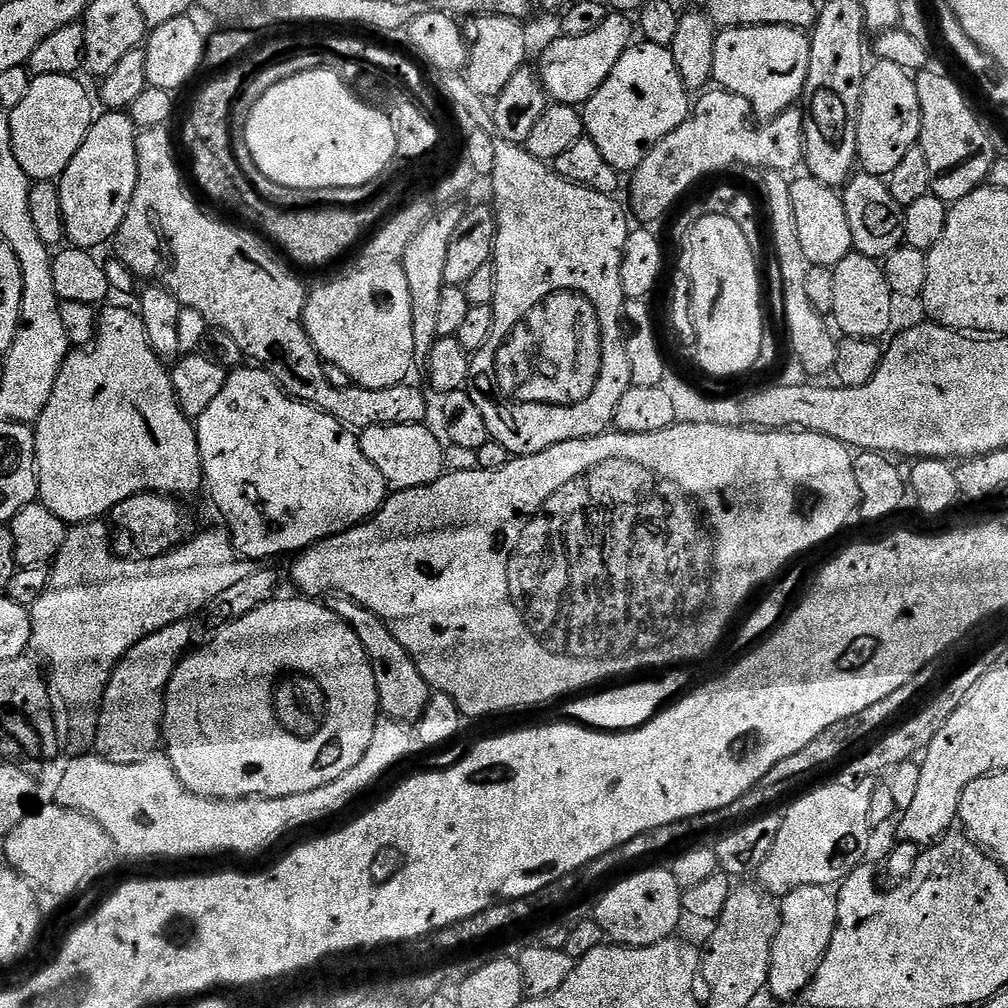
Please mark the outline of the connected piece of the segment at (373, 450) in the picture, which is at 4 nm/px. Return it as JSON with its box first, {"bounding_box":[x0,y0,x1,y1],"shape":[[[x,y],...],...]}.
{"bounding_box":[359,423,445,489],"shape":[[[427,423],[410,426],[370,426],[359,433],[360,449],[382,474],[389,489],[417,488],[443,476],[445,445],[428,429]]]}

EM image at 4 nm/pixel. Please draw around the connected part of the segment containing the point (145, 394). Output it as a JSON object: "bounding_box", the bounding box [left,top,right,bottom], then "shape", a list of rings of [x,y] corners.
{"bounding_box":[35,307,204,526],"shape":[[[105,307],[99,313],[96,325],[96,338],[87,348],[76,348],[69,351],[68,357],[62,362],[62,370],[54,382],[54,390],[50,394],[50,402],[42,410],[39,420],[35,421],[36,433],[36,479],[38,481],[39,503],[50,510],[58,519],[69,526],[86,524],[89,520],[100,520],[107,517],[118,502],[126,502],[126,498],[137,496],[140,492],[158,492],[173,498],[188,496],[191,492],[201,491],[204,484],[204,467],[200,461],[200,443],[196,437],[196,425],[178,406],[178,398],[174,394],[172,373],[154,354],[150,346],[150,338],[146,334],[144,318],[139,311],[128,308]]]}

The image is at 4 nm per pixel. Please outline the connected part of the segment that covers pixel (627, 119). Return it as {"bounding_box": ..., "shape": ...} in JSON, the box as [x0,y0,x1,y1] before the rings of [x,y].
{"bounding_box":[583,42,690,174],"shape":[[[647,42],[633,43],[618,60],[618,66],[610,70],[610,78],[587,104],[583,105],[584,130],[587,139],[598,146],[602,158],[610,162],[617,172],[631,174],[648,157],[648,151],[666,134],[678,130],[688,120],[690,93],[674,66],[671,47]]]}

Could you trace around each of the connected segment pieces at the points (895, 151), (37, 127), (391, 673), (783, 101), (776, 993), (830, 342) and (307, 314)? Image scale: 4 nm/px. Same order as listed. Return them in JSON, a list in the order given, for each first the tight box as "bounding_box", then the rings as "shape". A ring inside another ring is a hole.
[{"bounding_box":[856,60,920,177],"shape":[[[876,60],[864,73],[864,85],[862,86],[862,102],[860,103],[860,117],[858,118],[858,142],[856,154],[858,164],[863,171],[871,176],[887,177],[910,154],[910,150],[917,147],[920,139],[920,103],[918,102],[918,90],[913,73],[907,72],[902,66],[894,66],[894,62]]]},{"bounding_box":[8,75,94,182],"shape":[[[75,75],[37,76],[23,102],[11,109],[8,121],[14,158],[18,158],[18,166],[33,182],[59,181],[66,166],[70,166],[70,158],[86,142],[94,111],[87,90],[76,79]]]},{"bounding_box":[326,595,434,726],"shape":[[[333,595],[327,601],[326,606],[334,614],[338,614],[338,618],[342,618],[342,622],[349,624],[354,630],[354,634],[358,634],[358,642],[362,642],[372,663],[374,682],[378,686],[378,702],[381,713],[387,719],[397,720],[403,724],[415,726],[419,723],[430,698],[434,695],[434,690],[428,685],[426,678],[422,678],[422,674],[418,670],[414,658],[406,650],[406,646],[402,646],[402,642],[398,642],[398,638],[394,638],[394,634],[390,634],[386,625],[373,612],[366,610],[366,606],[345,596],[337,595]]]},{"bounding_box":[712,26,810,118],"shape":[[[750,26],[749,28],[726,28],[723,29],[716,37],[716,45],[714,46],[714,70],[712,71],[712,79],[723,91],[730,94],[738,94],[738,98],[746,98],[746,102],[750,102],[753,113],[760,118],[771,118],[780,116],[783,112],[788,111],[797,103],[796,99],[804,96],[804,87],[808,81],[810,74],[810,36],[807,31],[791,28],[790,26]]]},{"bounding_box":[767,885,838,1000],"shape":[[[829,885],[798,886],[779,901],[780,925],[770,950],[767,991],[776,1000],[792,1000],[803,993],[816,975],[816,967],[834,938],[838,918],[837,893]]]},{"bounding_box":[763,170,838,376],"shape":[[[771,170],[765,171],[763,173],[763,176],[764,176],[764,200],[766,203],[768,203],[768,220],[766,216],[766,224],[767,224],[767,227],[768,227],[768,224],[770,227],[772,227],[772,240],[770,236],[770,248],[773,248],[773,250],[776,251],[776,268],[778,271],[780,271],[780,296],[782,299],[784,299],[784,324],[786,327],[788,327],[788,344],[790,347],[792,347],[792,352],[794,355],[796,355],[797,362],[800,363],[801,366],[804,367],[805,370],[808,371],[810,375],[820,376],[823,374],[823,372],[831,373],[836,366],[836,351],[838,347],[838,340],[835,335],[833,335],[834,337],[832,337],[831,334],[828,333],[829,321],[825,319],[825,317],[818,310],[814,310],[814,306],[811,305],[810,303],[810,298],[807,297],[806,295],[806,278],[809,276],[810,270],[812,269],[813,264],[811,264],[811,262],[808,261],[808,259],[806,258],[806,253],[802,251],[802,242],[798,238],[798,222],[794,218],[794,206],[792,205],[792,199],[790,198],[789,177],[785,175],[785,173],[783,172],[774,172]]]},{"bounding_box":[304,264,417,390],"shape":[[[368,264],[361,272],[352,272],[349,276],[342,277],[341,280],[332,280],[329,284],[322,285],[316,293],[313,291],[309,295],[308,303],[304,306],[304,328],[308,331],[308,337],[314,342],[320,359],[325,364],[339,366],[345,374],[350,374],[353,385],[358,388],[386,390],[398,386],[409,379],[408,371],[411,370],[412,364],[417,363],[416,347],[414,346],[414,314],[410,306],[410,285],[406,282],[406,274],[400,264]]]}]

